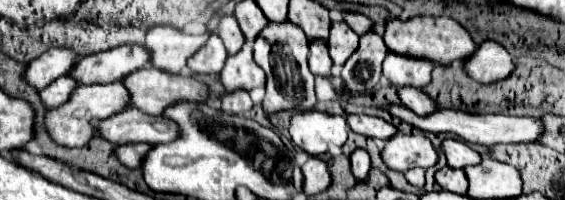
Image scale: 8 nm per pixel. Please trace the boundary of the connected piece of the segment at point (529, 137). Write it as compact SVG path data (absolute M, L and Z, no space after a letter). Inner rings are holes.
M389 106L387 108L391 116L397 116L425 132L451 132L451 134L457 134L459 138L467 140L467 142L473 142L473 144L485 144L485 146L493 146L493 144L531 144L531 142L537 142L545 128L543 128L543 122L541 118L519 118L519 116L493 116L493 114L469 114L469 112L461 112L461 110L437 110L435 114L431 116L417 116L413 114L411 110L407 110L405 106Z

